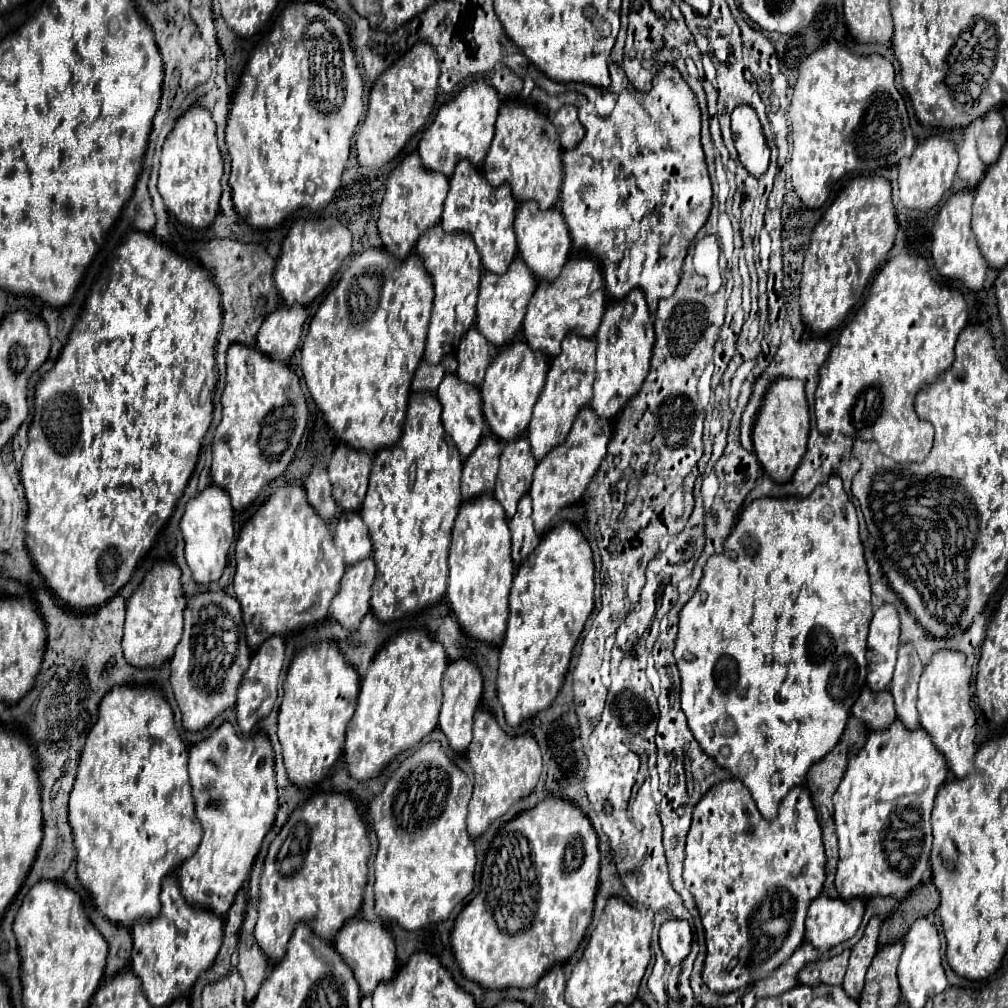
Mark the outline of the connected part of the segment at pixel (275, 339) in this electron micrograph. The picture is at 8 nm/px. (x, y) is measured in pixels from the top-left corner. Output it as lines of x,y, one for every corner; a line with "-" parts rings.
281,304
275,312
265,316
259,328
257,334
259,350
275,360
287,362
301,340
305,320
307,320
307,312
301,304
293,304
293,306

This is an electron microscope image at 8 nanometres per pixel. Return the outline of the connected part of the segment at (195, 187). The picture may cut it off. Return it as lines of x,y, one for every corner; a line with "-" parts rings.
193,106
177,122
167,136
161,162
159,162
159,194
165,200
169,212
183,224
193,228
207,228
217,212
221,198
221,176
223,176
223,156
217,148
215,122
207,108

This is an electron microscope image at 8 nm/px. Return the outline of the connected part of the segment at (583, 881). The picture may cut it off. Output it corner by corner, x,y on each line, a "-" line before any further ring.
545,796
537,806
509,820
491,842
479,894
463,908
451,930
455,958
469,980
485,988
531,988
557,962
567,962
583,940
591,920
599,882
597,834
585,812
571,800

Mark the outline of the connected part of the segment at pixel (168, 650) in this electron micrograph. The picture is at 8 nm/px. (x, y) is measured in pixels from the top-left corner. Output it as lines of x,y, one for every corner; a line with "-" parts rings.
157,560
127,600
123,654
131,666
161,666
173,656
177,642
181,640
185,596
181,592
181,570
169,560

